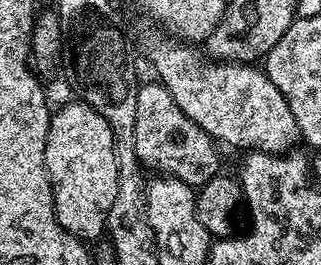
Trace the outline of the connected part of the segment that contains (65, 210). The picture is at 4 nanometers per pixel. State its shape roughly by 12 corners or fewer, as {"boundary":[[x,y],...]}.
{"boundary":[[52,111],[45,166],[57,222],[104,235],[117,198],[109,122]]}

